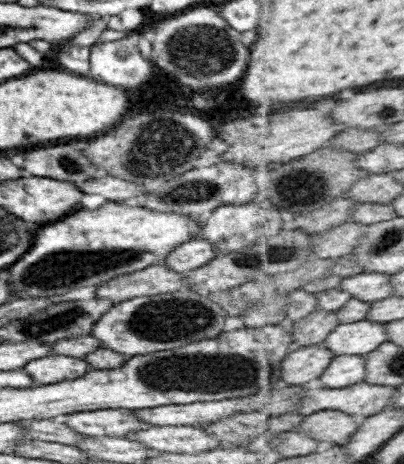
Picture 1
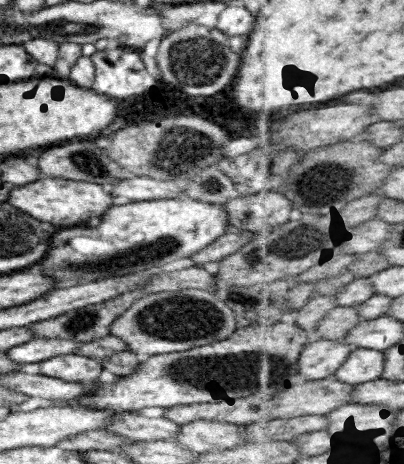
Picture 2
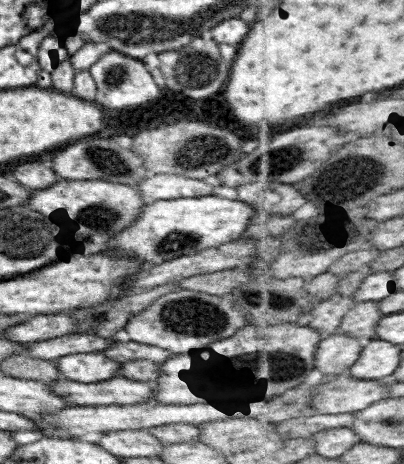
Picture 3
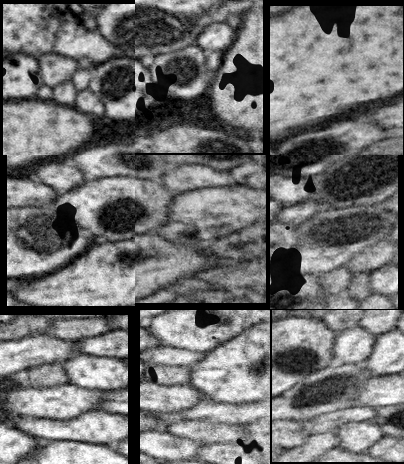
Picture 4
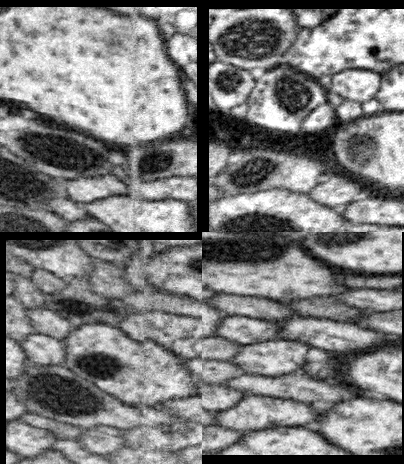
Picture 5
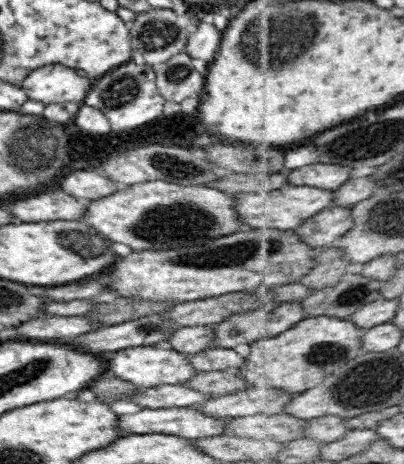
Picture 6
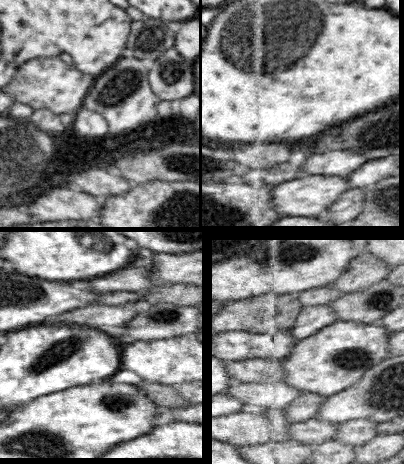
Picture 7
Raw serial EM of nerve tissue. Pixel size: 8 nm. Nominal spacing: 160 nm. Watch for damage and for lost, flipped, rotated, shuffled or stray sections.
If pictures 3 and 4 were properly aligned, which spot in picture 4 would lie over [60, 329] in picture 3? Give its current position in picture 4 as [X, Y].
[53, 334]

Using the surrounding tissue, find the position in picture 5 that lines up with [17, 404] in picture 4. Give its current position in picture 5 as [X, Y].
[377, 389]

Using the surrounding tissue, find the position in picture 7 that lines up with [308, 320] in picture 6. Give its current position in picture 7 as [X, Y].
[317, 328]

